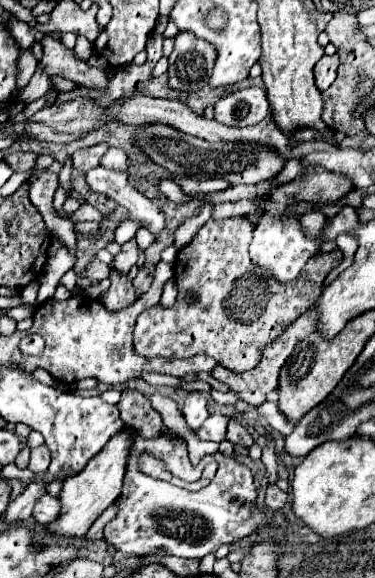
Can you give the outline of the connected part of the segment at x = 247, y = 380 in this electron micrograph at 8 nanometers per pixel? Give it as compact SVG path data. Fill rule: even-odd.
M310 306L296 322L288 324L288 326L284 328L284 332L282 332L276 340L272 340L270 344L266 344L266 346L262 348L262 352L260 352L260 362L258 362L252 370L248 370L248 372L230 372L228 368L216 366L214 372L212 372L212 376L218 378L218 380L222 380L224 384L230 384L232 392L238 392L242 401L252 406L259 406L266 401L266 394L268 394L268 392L277 389L279 372L282 366L284 366L286 358L292 354L294 346L296 346L302 338L310 336L310 334L316 330L316 326L318 326L318 306Z

